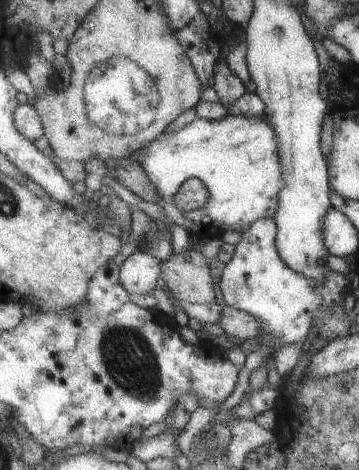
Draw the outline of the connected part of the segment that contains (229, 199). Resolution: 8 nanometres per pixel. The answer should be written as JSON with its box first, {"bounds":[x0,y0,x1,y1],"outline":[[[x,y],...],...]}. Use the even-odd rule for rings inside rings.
{"bounds":[141,112,284,240],"outline":[[[264,112],[264,116],[236,116],[230,113],[224,120],[196,117],[181,130],[161,134],[152,144],[147,144],[142,152],[141,165],[146,168],[162,196],[160,205],[166,210],[166,218],[170,218],[170,224],[182,224],[191,233],[201,235],[204,240],[211,240],[224,236],[230,230],[246,232],[260,218],[275,217],[278,214],[284,185],[284,170],[278,144],[278,132],[270,122],[268,112]],[[194,177],[202,178],[208,184],[212,196],[206,206],[184,212],[176,204],[176,196],[184,183]]]}

